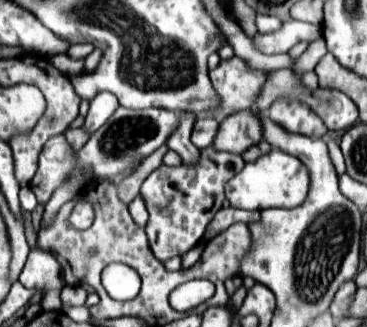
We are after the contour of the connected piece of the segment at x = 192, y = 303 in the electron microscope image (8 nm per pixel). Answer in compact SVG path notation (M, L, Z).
M194 279L194 281L188 281L180 287L176 287L170 295L170 305L178 311L188 311L188 309L194 309L196 305L204 303L206 299L212 297L212 283L206 281L206 279Z

